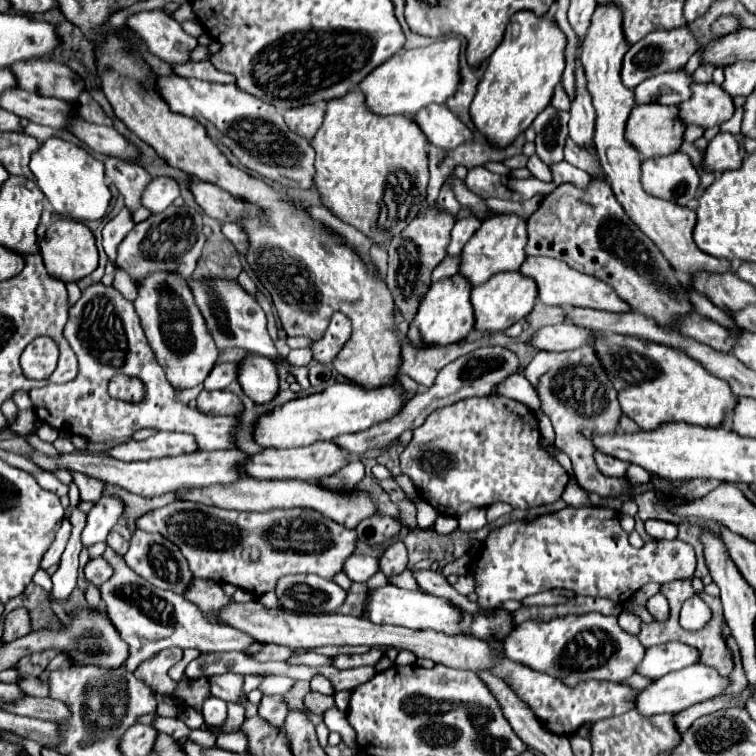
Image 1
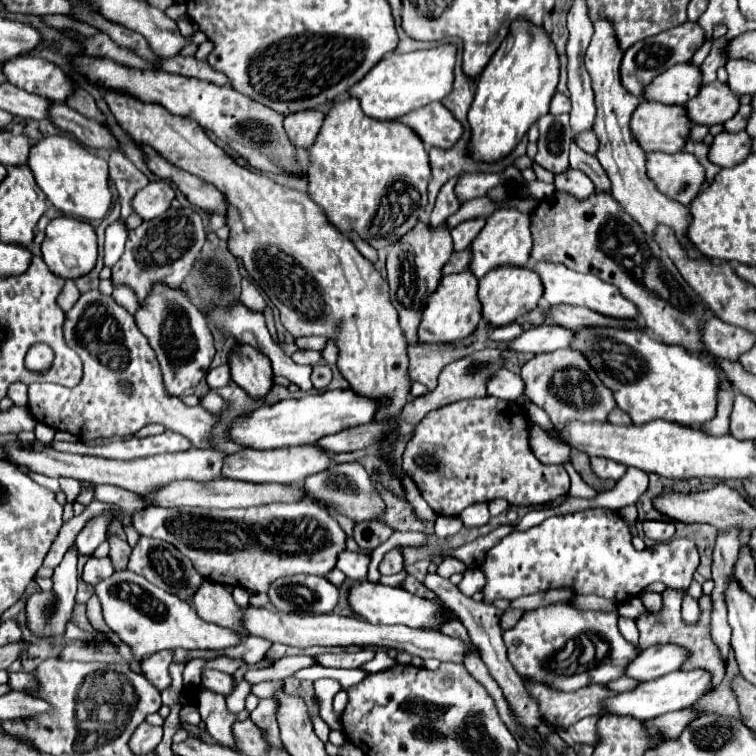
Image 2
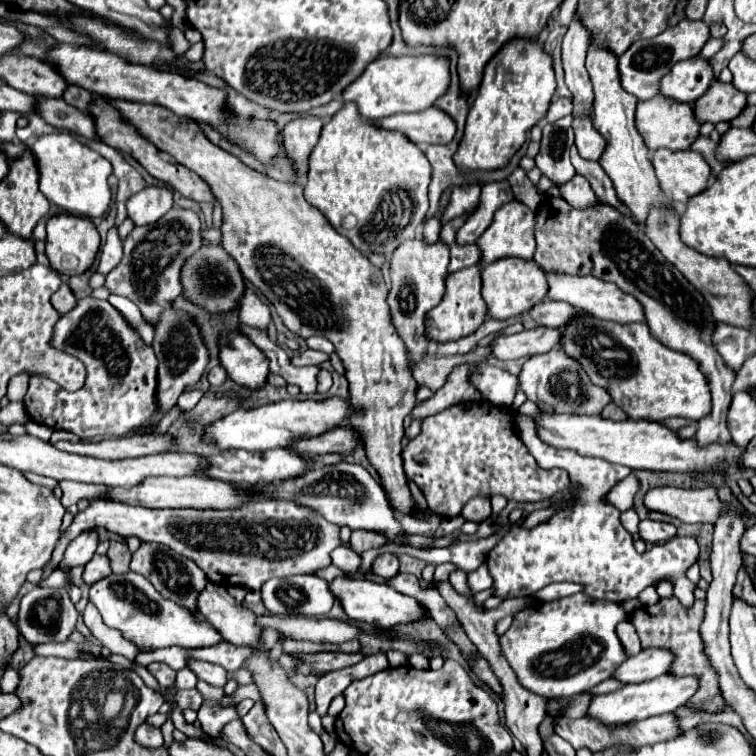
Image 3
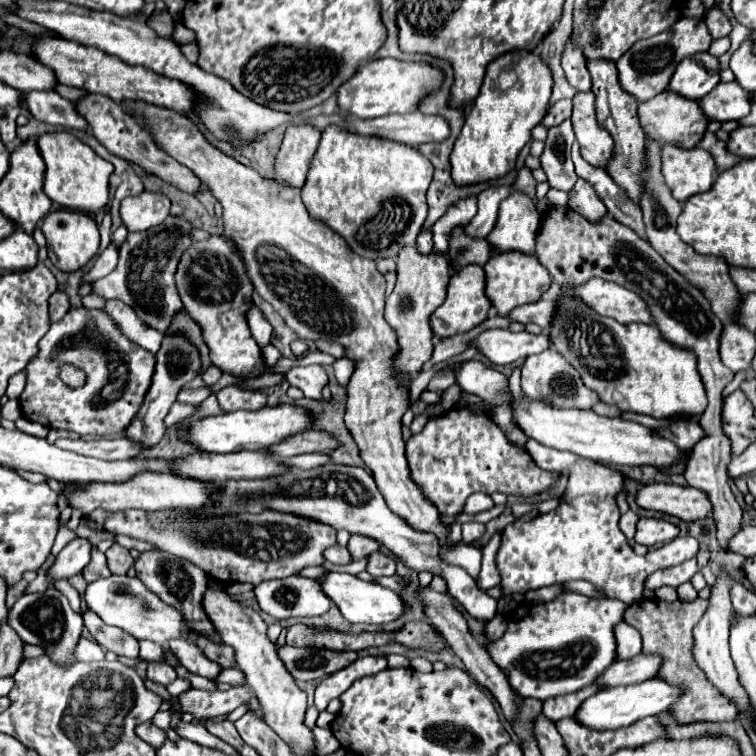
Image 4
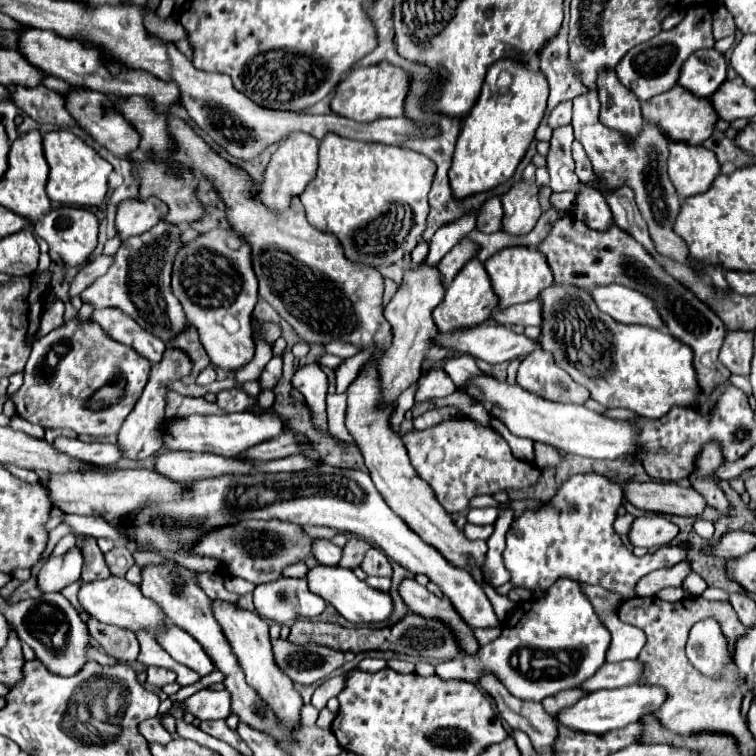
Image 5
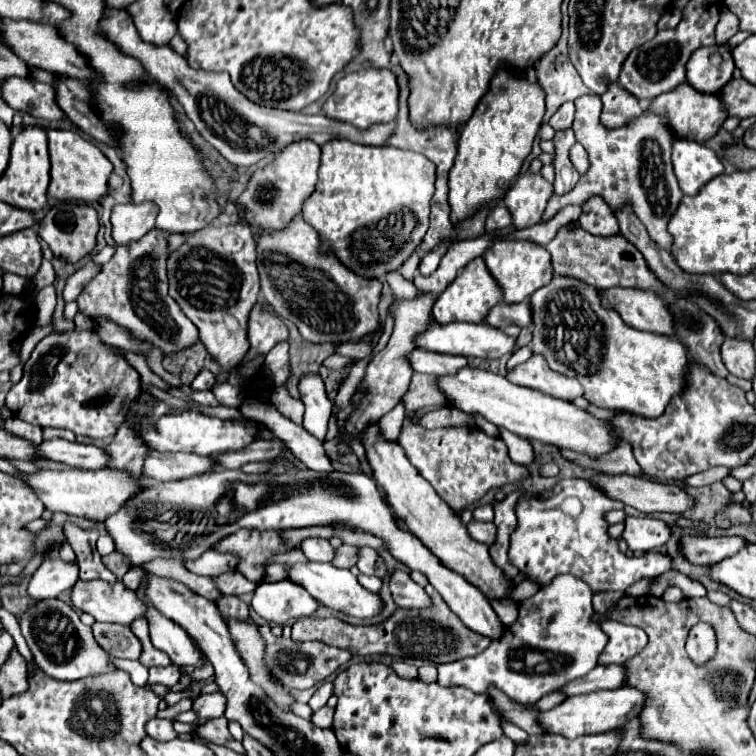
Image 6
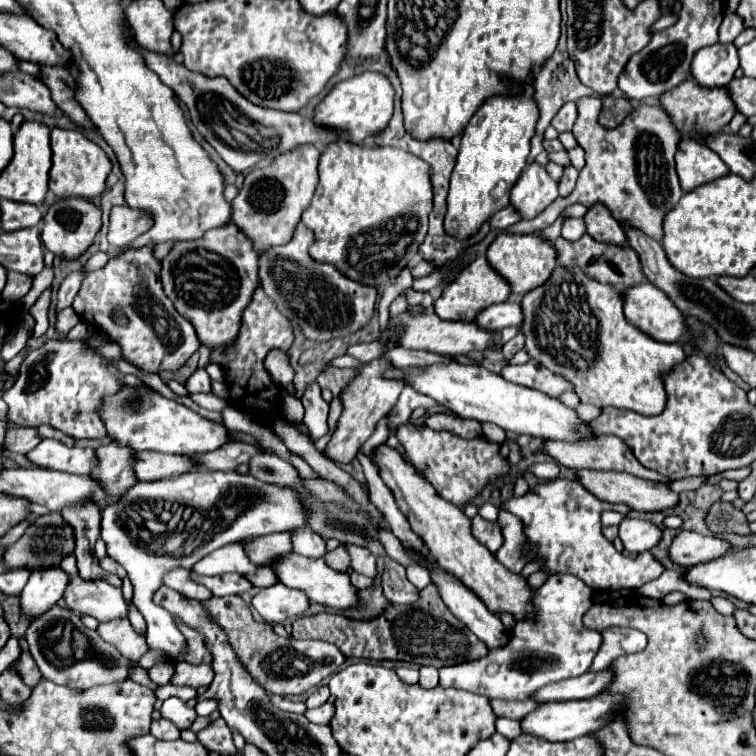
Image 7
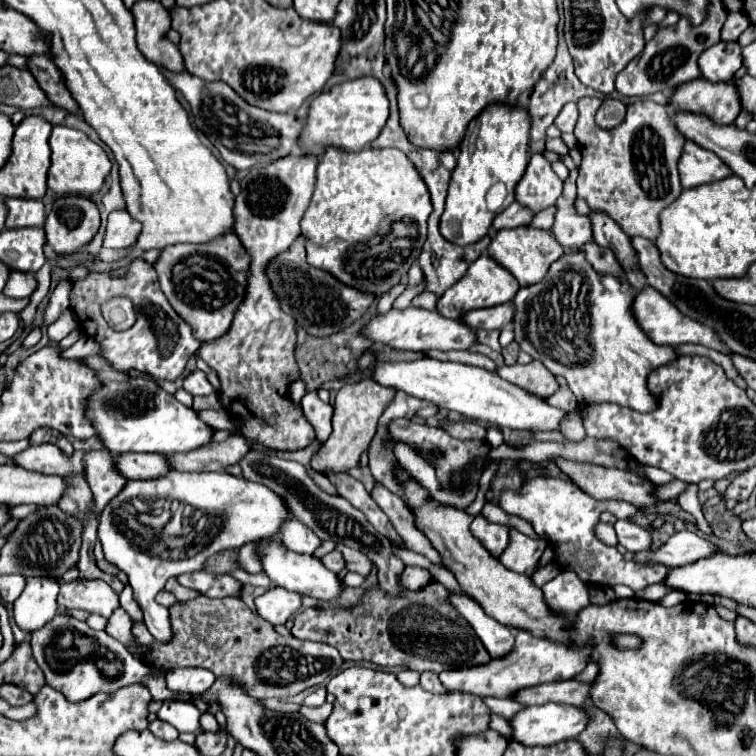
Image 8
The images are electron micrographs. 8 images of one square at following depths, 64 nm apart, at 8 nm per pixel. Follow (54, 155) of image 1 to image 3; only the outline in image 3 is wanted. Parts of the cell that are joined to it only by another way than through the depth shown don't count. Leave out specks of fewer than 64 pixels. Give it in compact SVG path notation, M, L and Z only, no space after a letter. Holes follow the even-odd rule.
M56 132L48 136L40 136L32 144L32 152L38 160L40 170L40 190L42 194L56 206L86 218L104 216L110 206L110 186L108 176L112 174L112 164L78 142L68 132Z

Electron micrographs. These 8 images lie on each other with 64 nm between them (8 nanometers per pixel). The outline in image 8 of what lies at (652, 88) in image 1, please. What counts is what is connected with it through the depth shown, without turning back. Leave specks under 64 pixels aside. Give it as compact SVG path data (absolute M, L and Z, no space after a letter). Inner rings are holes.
M718 42L700 56L702 76L710 82L730 82L742 66L742 48L736 42Z

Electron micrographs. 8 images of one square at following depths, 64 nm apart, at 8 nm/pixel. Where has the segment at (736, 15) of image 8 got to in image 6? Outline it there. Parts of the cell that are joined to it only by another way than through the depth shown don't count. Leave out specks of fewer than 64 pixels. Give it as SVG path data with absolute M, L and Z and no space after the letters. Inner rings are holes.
M722 10L720 22L716 26L716 44L726 44L738 32L738 18L730 10Z

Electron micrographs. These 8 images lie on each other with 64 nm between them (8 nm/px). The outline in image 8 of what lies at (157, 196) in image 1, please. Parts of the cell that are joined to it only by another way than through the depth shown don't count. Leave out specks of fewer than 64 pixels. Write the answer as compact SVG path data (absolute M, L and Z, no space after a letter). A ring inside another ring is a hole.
M116 210L108 216L108 226L102 246L114 250L130 248L136 244L138 236L140 236L140 222L128 216L126 210Z

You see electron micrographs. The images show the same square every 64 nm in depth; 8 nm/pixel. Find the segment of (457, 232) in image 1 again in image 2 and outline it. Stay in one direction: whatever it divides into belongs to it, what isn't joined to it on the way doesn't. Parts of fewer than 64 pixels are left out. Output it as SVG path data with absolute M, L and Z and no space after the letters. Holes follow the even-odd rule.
M486 216L482 218L472 218L472 220L466 220L462 224L458 224L454 230L452 230L452 240L454 240L454 250L464 250L472 244L472 240L478 236L478 232L484 228L486 224Z

